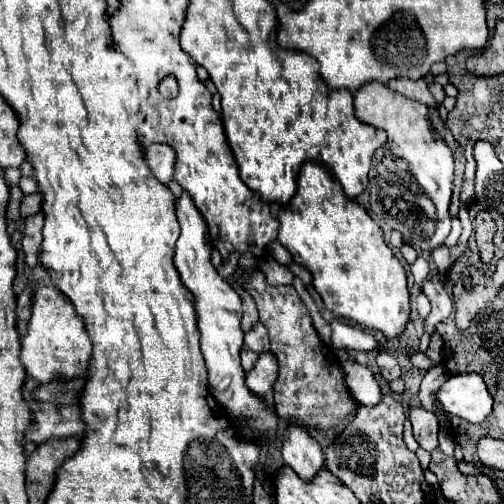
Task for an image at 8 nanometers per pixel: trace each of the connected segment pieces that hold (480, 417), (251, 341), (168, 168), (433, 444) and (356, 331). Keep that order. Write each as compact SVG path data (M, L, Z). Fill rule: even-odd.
M479 374L451 376L437 392L447 414L459 416L471 424L481 424L493 406L493 398Z
M257 322L247 334L245 334L245 346L257 354L269 350L269 336L265 332L265 326Z
M151 144L145 148L145 156L147 156L147 162L149 162L153 174L159 178L159 182L169 184L173 180L173 172L175 172L173 148L169 148L167 144Z
M411 408L409 420L413 424L413 436L423 450L437 450L439 448L439 424L433 412L425 408Z
M341 320L331 322L333 328L333 348L343 350L377 350L377 342L371 334L363 332L361 328L353 328Z

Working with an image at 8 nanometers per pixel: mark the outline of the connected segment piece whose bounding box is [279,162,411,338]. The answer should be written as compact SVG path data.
M307 162L297 178L297 192L287 206L283 206L279 214L279 242L291 252L293 260L307 268L313 276L313 286L321 296L325 308L335 316L355 320L363 328L379 330L387 338L401 336L411 318L411 302L407 290L407 274L401 262L395 258L391 248L383 240L381 228L371 220L361 204L347 198L337 184L337 180L329 174L327 168Z

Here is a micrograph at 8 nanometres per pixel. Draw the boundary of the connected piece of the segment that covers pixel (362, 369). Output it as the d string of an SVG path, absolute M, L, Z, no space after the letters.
M343 362L343 372L345 372L347 388L359 404L363 404L363 406L377 406L379 404L379 400L383 398L383 392L367 366L357 364L357 362L353 362L353 364Z

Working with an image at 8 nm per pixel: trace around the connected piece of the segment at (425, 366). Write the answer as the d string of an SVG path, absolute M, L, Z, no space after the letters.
M416 352L412 354L409 358L410 362L413 366L421 369L421 370L429 370L438 365L438 363L429 360L424 354L421 352Z

